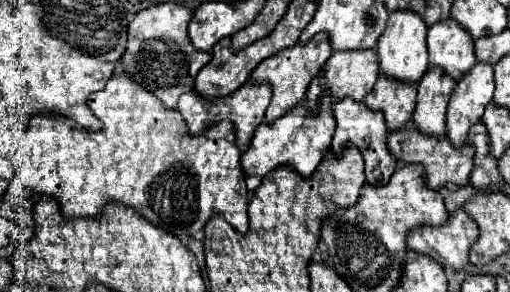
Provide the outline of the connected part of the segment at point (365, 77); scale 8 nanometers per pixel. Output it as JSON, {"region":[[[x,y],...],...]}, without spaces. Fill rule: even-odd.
{"region":[[[376,49],[372,51],[334,51],[330,59],[324,63],[324,67],[320,69],[320,73],[312,79],[308,93],[306,93],[306,105],[308,109],[316,111],[320,95],[326,89],[330,89],[334,99],[352,97],[356,101],[362,101],[370,93],[374,83],[378,81],[378,75],[380,75],[380,67],[376,67]]]}

